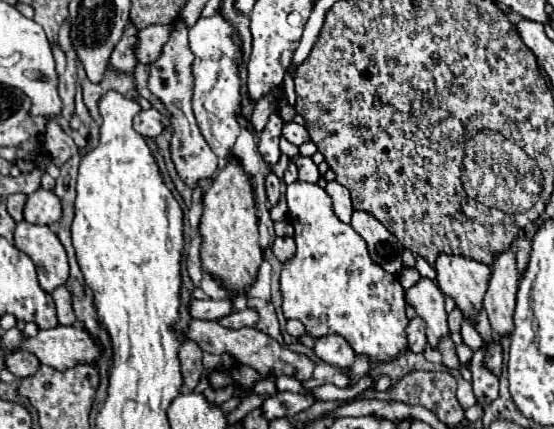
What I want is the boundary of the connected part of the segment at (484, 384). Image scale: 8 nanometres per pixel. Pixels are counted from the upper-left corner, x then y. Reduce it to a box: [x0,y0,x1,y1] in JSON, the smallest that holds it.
[471,343,499,405]

